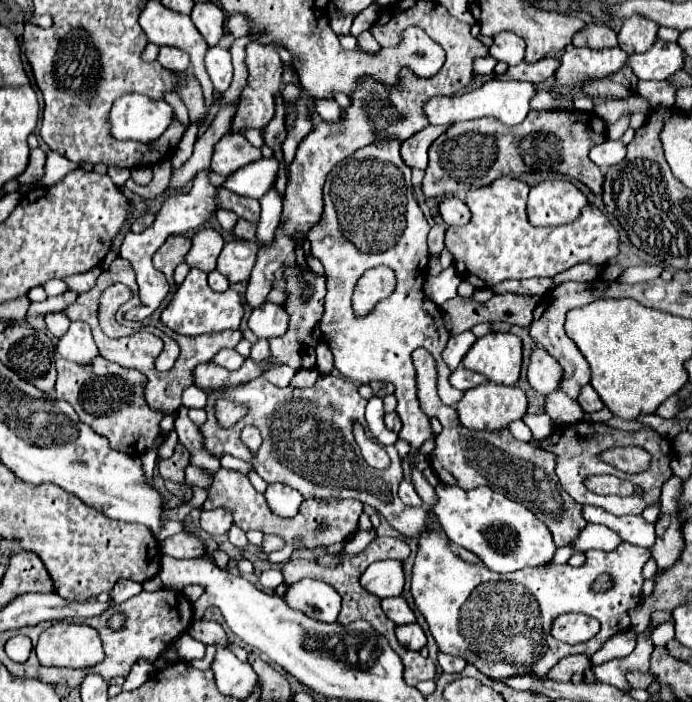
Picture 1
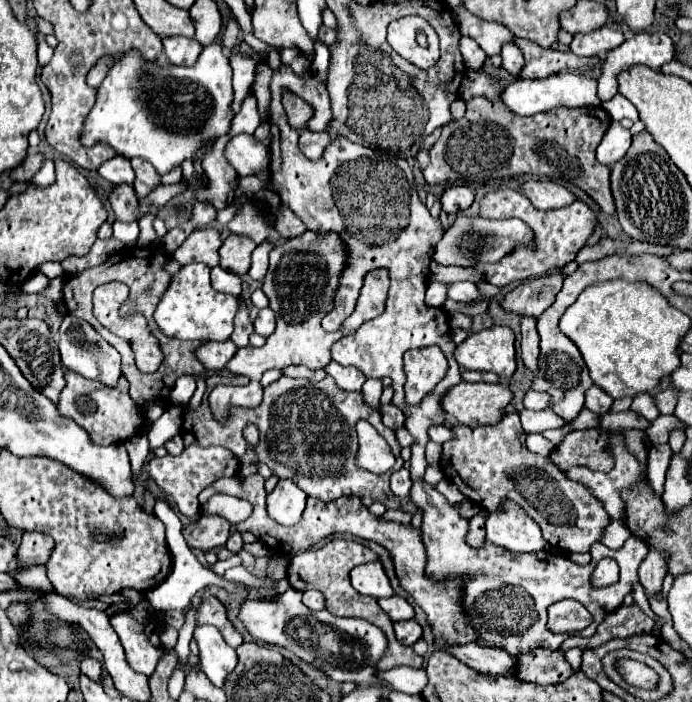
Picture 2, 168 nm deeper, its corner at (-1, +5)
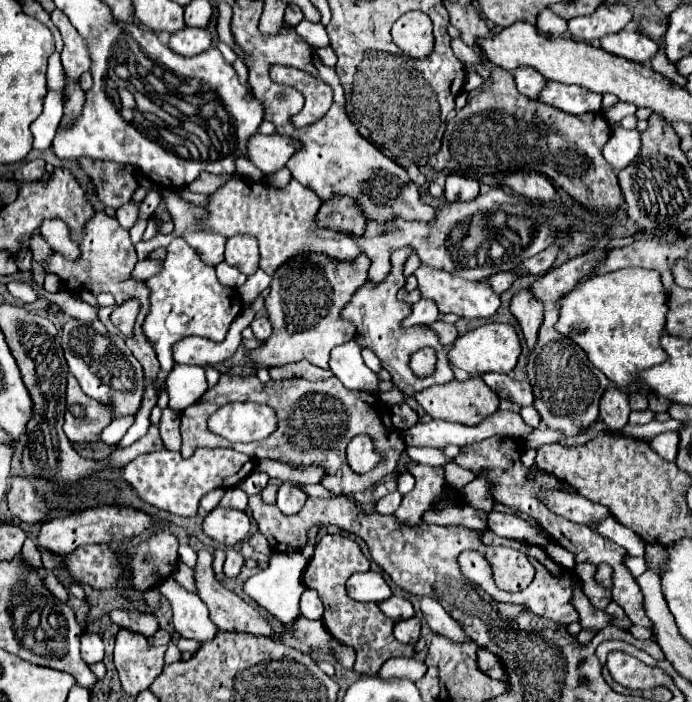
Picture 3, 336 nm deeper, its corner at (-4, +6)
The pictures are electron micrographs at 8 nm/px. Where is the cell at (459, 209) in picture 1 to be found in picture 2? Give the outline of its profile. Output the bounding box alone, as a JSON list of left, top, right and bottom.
[441,187,473,213]

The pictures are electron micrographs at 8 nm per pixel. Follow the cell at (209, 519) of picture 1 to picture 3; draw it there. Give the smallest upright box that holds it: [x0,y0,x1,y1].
[220,486,248,510]

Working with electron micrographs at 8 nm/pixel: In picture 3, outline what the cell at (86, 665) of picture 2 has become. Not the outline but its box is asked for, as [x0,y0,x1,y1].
[80,632,104,664]

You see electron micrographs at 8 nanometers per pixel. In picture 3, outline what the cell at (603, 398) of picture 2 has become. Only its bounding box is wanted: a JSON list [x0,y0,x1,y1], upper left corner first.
[600,386,630,432]

